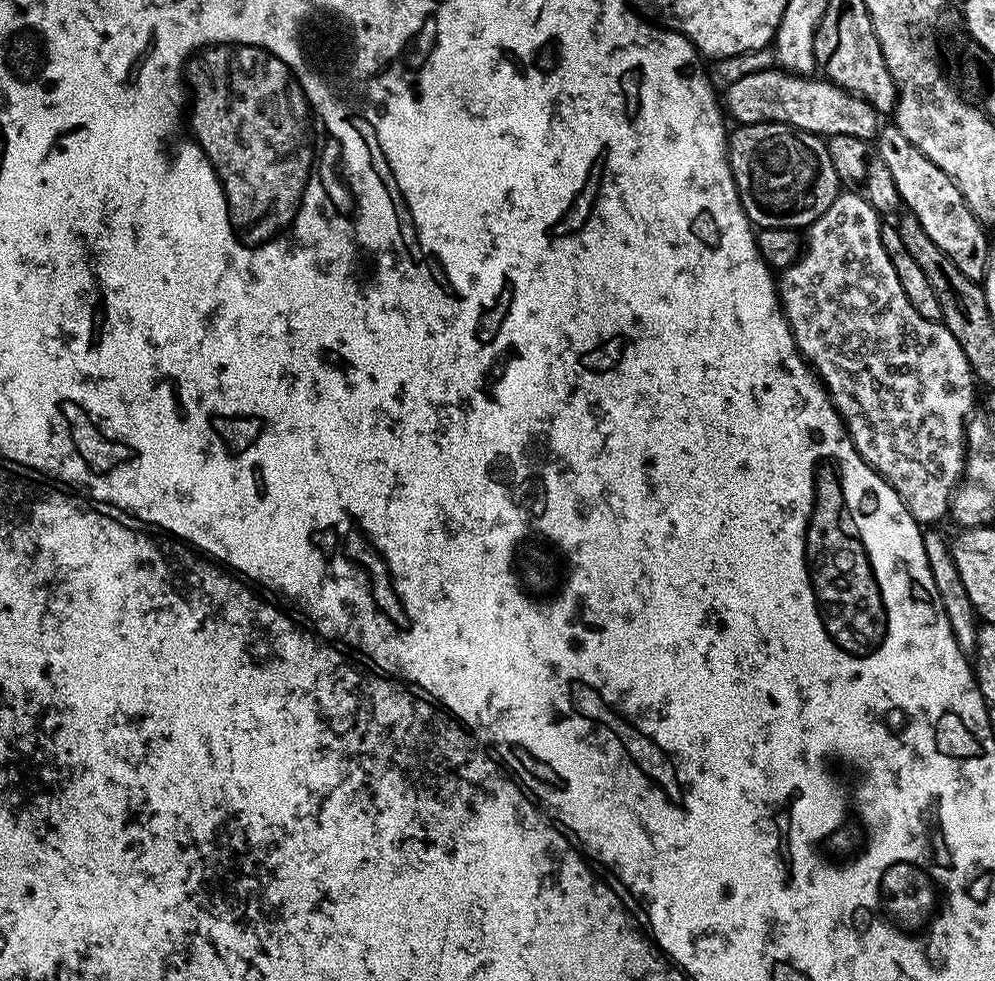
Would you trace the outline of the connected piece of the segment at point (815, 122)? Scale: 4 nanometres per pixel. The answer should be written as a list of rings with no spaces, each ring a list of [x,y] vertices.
[[[773,66],[731,81],[725,87],[728,89],[722,92],[722,104],[727,115],[736,119],[737,125],[758,122],[789,124],[824,138],[854,134],[854,138],[872,140],[879,133],[882,116],[872,109],[870,102],[847,92],[827,78],[812,79],[816,78],[808,74],[786,72],[779,66]]]

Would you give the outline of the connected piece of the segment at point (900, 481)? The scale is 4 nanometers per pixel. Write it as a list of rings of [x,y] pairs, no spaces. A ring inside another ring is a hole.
[[[851,190],[841,191],[834,202],[830,202],[830,210],[822,214],[806,230],[806,247],[800,253],[800,259],[792,263],[789,268],[783,269],[778,276],[778,291],[780,293],[780,306],[784,309],[784,316],[788,319],[790,330],[794,334],[794,342],[800,355],[804,357],[812,366],[812,371],[820,377],[820,383],[828,390],[828,395],[832,397],[832,405],[838,410],[840,417],[844,419],[844,427],[848,429],[848,437],[854,442],[858,454],[875,470],[886,483],[889,484],[902,498],[906,510],[921,526],[932,526],[949,515],[950,501],[953,492],[956,490],[960,477],[964,475],[964,453],[966,451],[966,441],[968,439],[968,425],[972,412],[972,407],[976,404],[977,381],[968,370],[966,354],[962,354],[962,346],[954,342],[954,334],[942,322],[927,320],[910,306],[910,298],[906,298],[906,290],[902,290],[902,282],[898,282],[898,274],[894,274],[894,262],[890,262],[890,254],[886,254],[886,246],[882,246],[882,216],[866,202],[858,193]],[[815,296],[825,296],[828,305],[825,308],[790,308],[791,304],[804,304],[807,300],[812,300]],[[875,368],[896,368],[896,388],[860,388],[868,380],[868,375]]]

